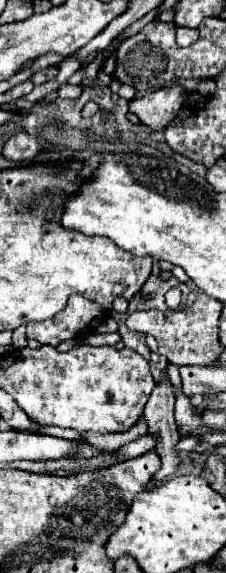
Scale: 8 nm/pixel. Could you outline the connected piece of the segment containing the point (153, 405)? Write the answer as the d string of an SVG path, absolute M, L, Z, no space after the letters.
M164 369L160 383L154 385L150 399L144 407L148 435L156 439L156 453L162 459L162 467L150 479L148 489L154 489L164 477L174 475L176 469L180 467L180 455L176 451L180 435L176 431L176 421L174 421L174 401L176 399L172 393L172 383L168 379L168 371Z

